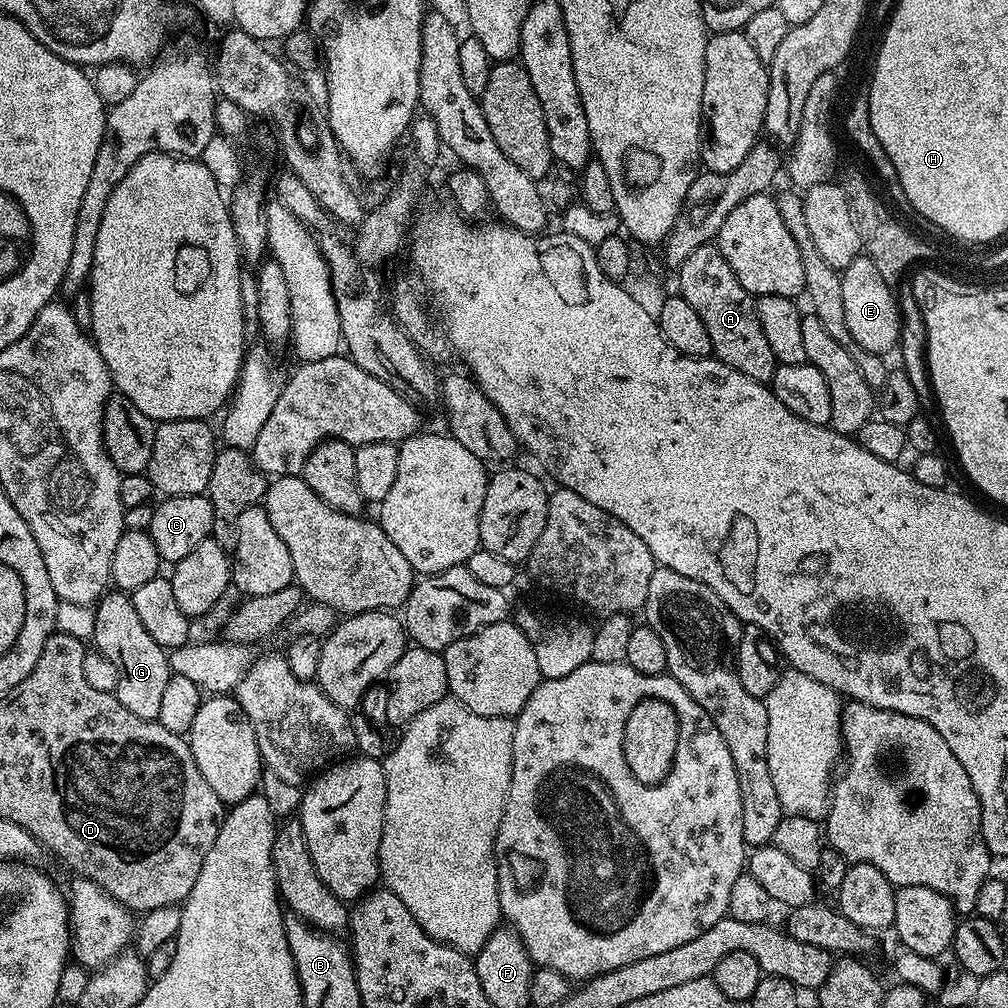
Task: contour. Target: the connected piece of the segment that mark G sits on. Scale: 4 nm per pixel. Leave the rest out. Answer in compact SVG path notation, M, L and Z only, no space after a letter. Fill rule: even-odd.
M119 590L105 591L95 605L95 610L96 621L92 640L116 671L116 700L122 702L122 706L126 706L130 714L138 714L138 718L158 720L162 693L170 675L168 652L161 648L158 642L154 642L146 626L142 626L129 593Z

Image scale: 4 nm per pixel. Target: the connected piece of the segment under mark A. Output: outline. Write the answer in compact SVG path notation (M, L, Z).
M715 243L703 244L678 269L680 288L678 295L702 318L706 331L710 333L712 356L721 360L726 366L754 378L759 384L768 384L776 373L777 363L766 334L762 334L762 322L758 322L756 300L751 292L738 282L738 274L730 270L726 258L722 258Z

